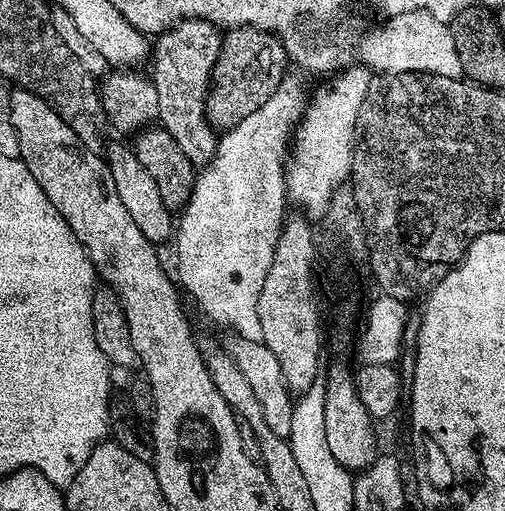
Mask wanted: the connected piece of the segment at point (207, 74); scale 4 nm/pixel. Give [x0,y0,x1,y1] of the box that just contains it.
[150,20,221,166]

